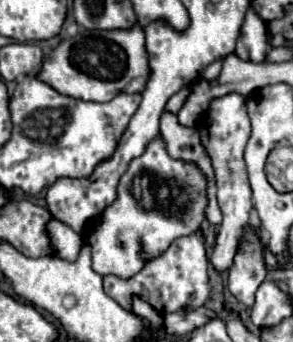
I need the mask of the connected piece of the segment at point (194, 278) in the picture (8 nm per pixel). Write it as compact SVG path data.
M195 231L187 237L175 239L167 251L163 251L159 257L149 259L139 273L135 273L129 279L121 279L117 275L105 277L105 293L113 297L119 305L123 305L127 311L131 311L133 297L141 297L147 301L159 315L177 313L181 309L199 309L203 307L211 297L211 285L209 285L209 259L205 251L205 237L201 231Z

